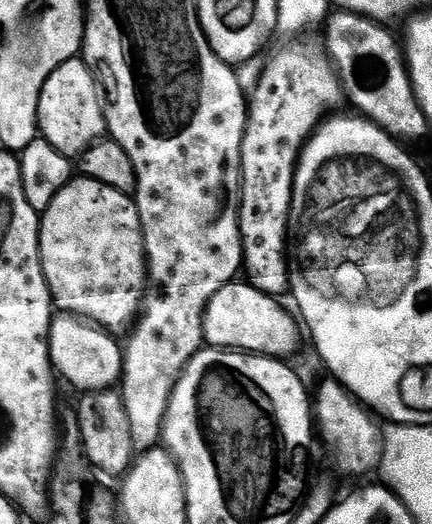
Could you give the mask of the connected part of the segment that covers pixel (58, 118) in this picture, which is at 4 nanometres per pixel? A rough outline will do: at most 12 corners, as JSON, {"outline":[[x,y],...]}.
{"outline":[[85,60],[44,82],[41,139],[81,157],[107,131],[104,100]]}

